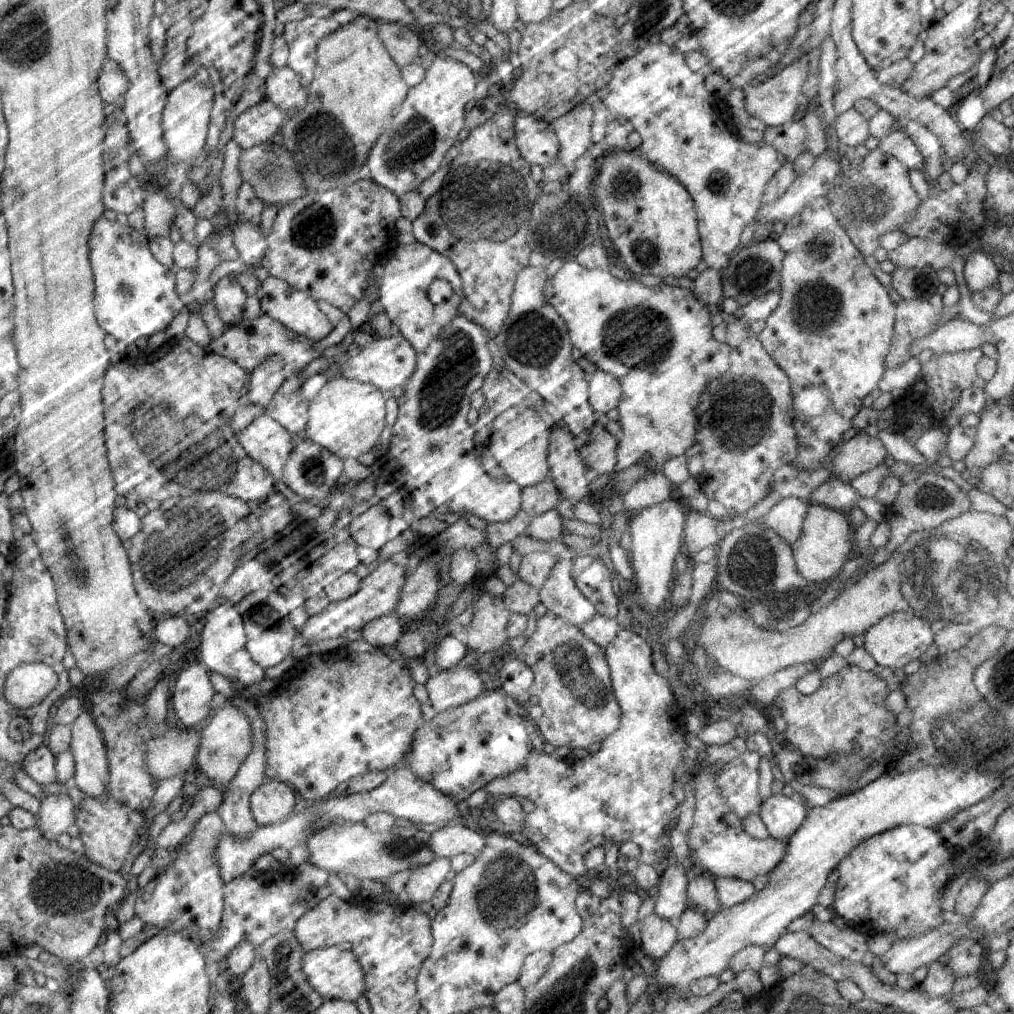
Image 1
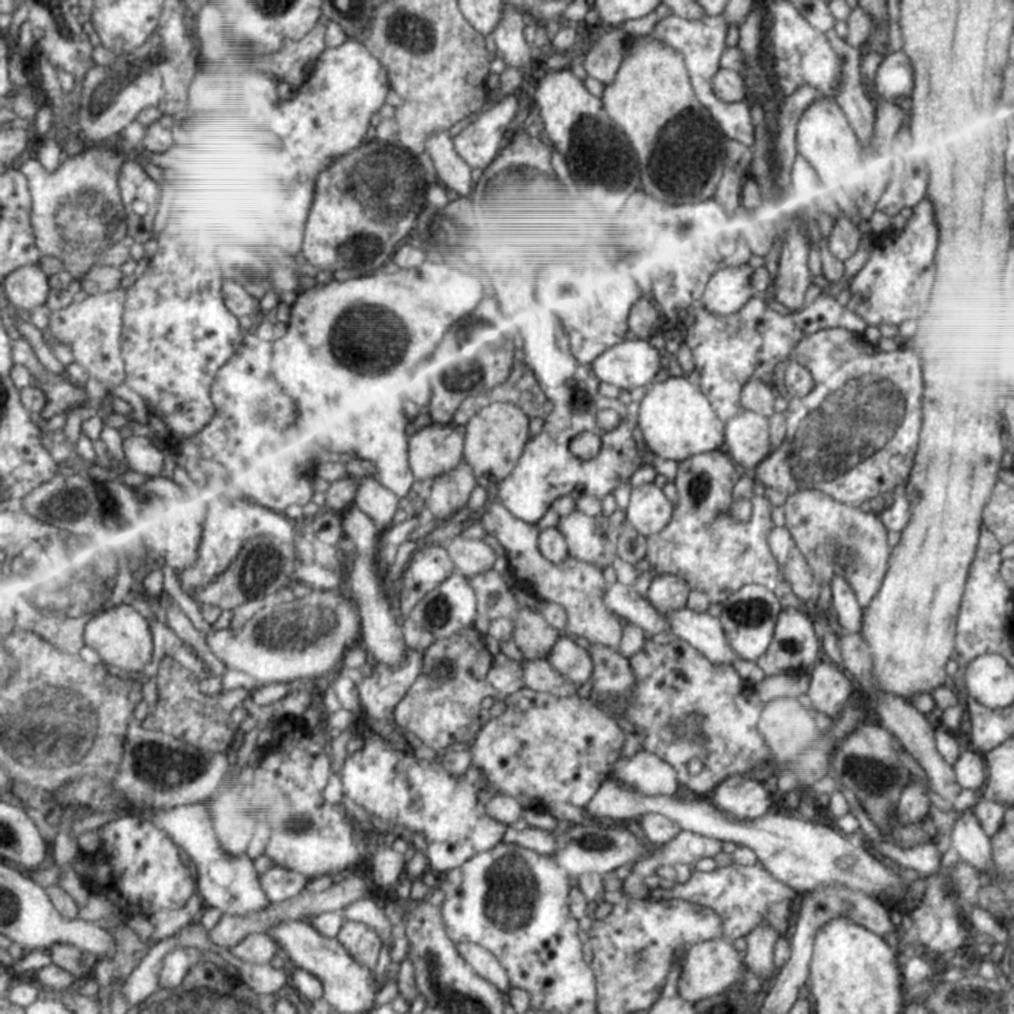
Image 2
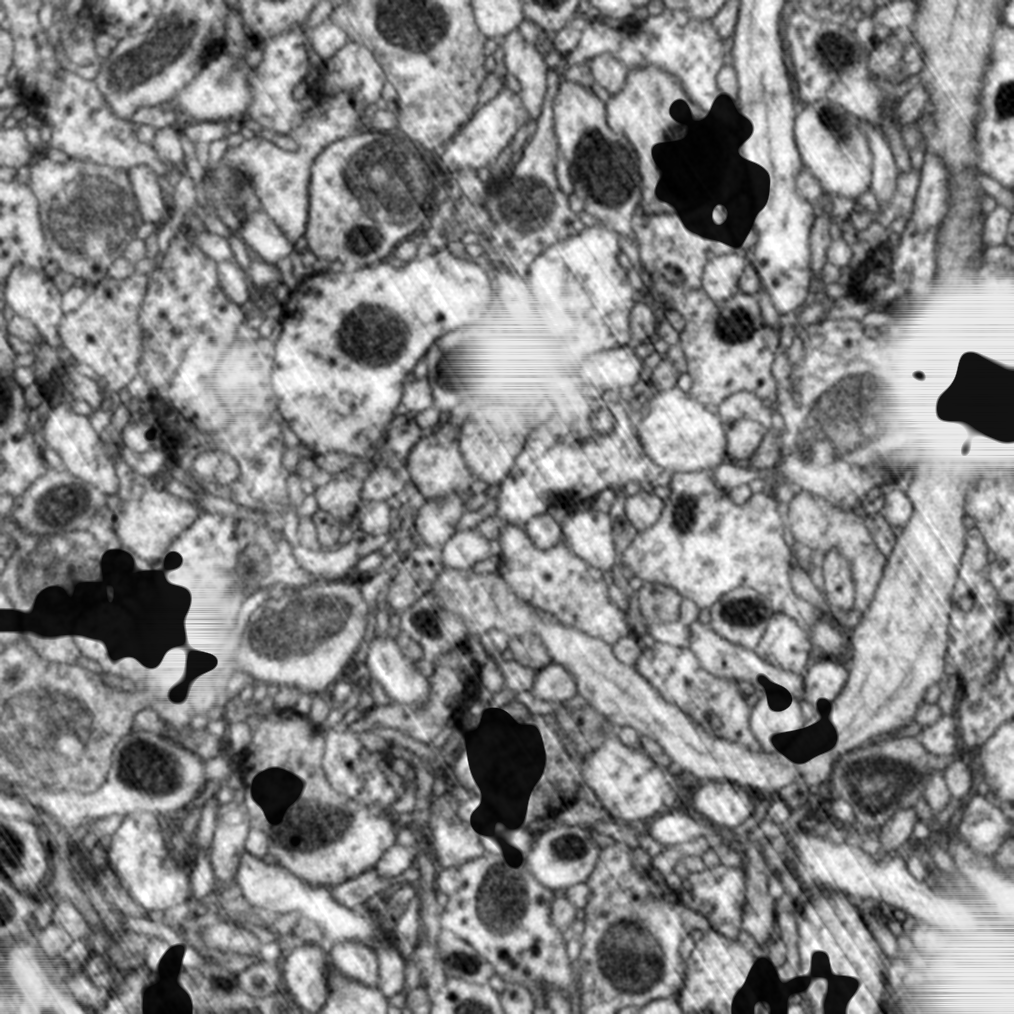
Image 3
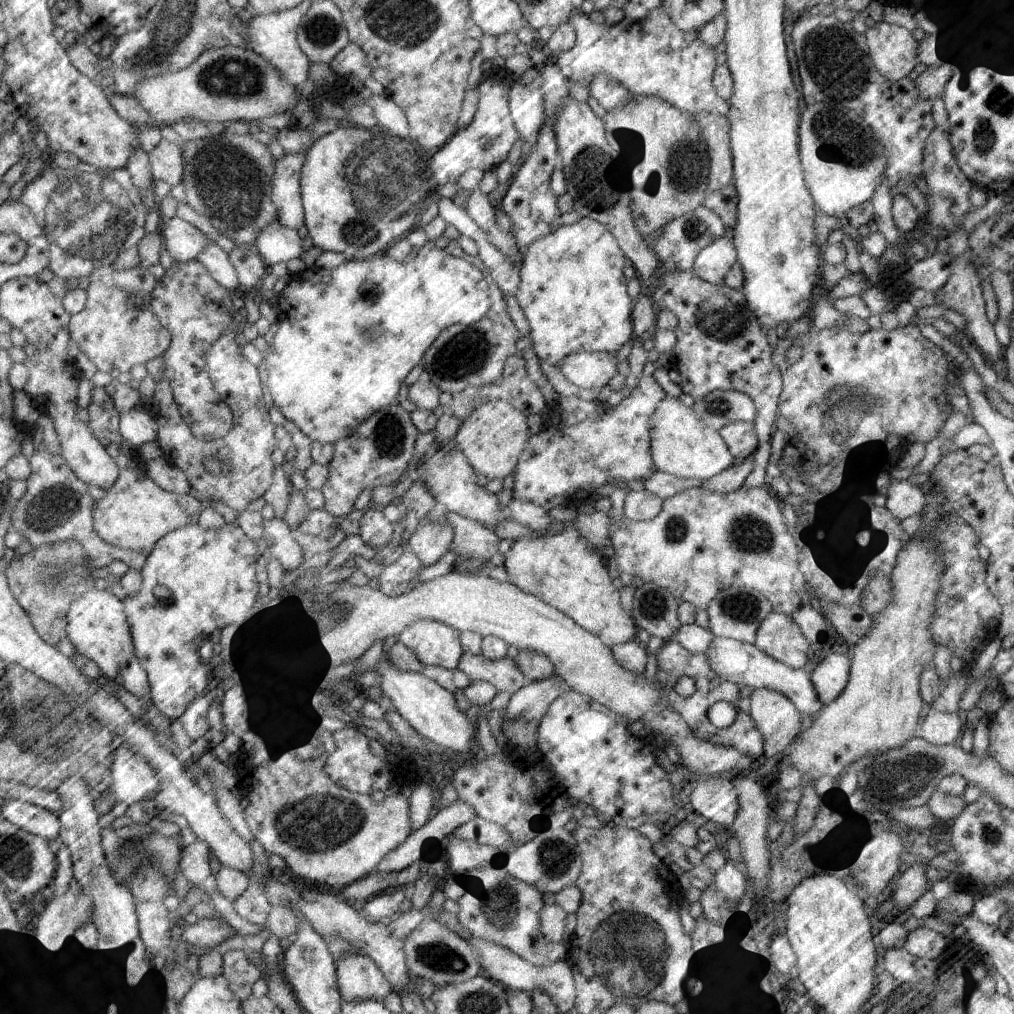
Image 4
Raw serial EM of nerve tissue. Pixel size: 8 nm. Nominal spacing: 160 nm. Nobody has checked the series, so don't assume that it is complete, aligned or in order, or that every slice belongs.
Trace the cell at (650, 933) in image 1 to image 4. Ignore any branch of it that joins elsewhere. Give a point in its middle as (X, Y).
(360, 980)

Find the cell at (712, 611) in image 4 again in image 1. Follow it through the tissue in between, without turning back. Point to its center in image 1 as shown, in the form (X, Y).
(269, 634)

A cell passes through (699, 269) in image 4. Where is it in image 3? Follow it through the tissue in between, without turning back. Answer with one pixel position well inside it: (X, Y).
(720, 278)

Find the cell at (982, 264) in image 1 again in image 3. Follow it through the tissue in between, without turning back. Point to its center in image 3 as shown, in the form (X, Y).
(32, 294)

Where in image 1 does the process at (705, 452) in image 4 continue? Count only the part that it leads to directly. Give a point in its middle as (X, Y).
(348, 417)

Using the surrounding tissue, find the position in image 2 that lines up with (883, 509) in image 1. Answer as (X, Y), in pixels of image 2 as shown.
(125, 514)

